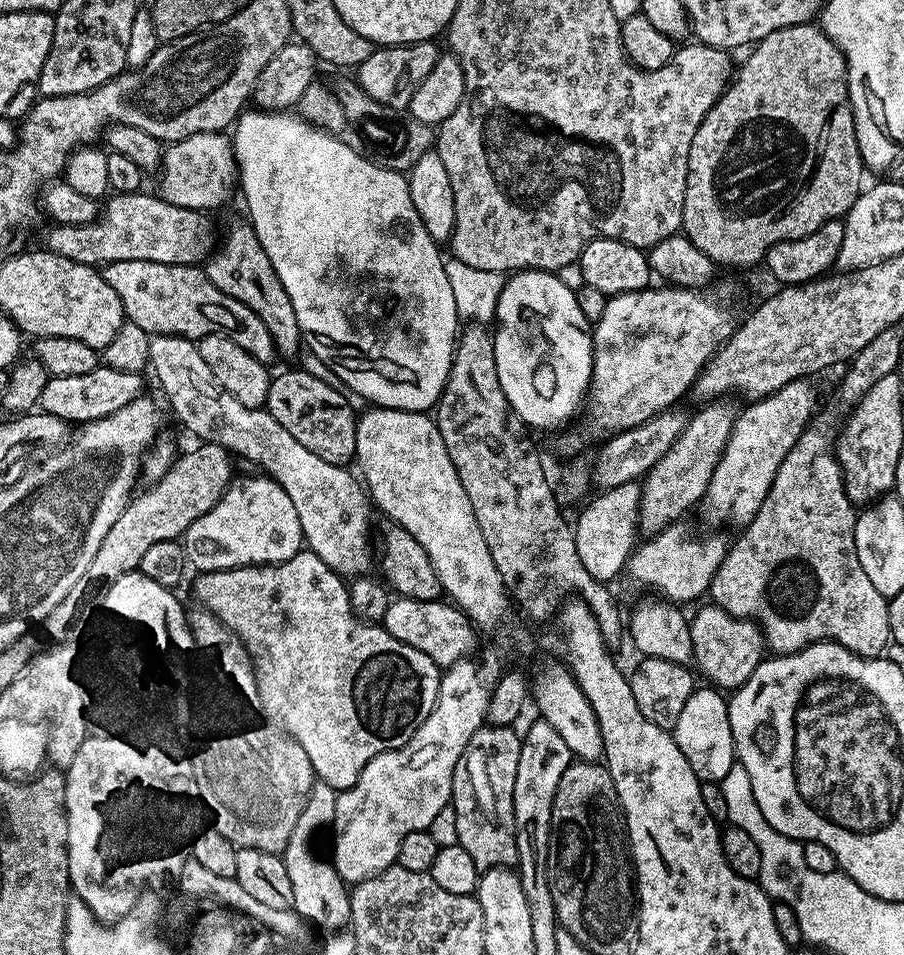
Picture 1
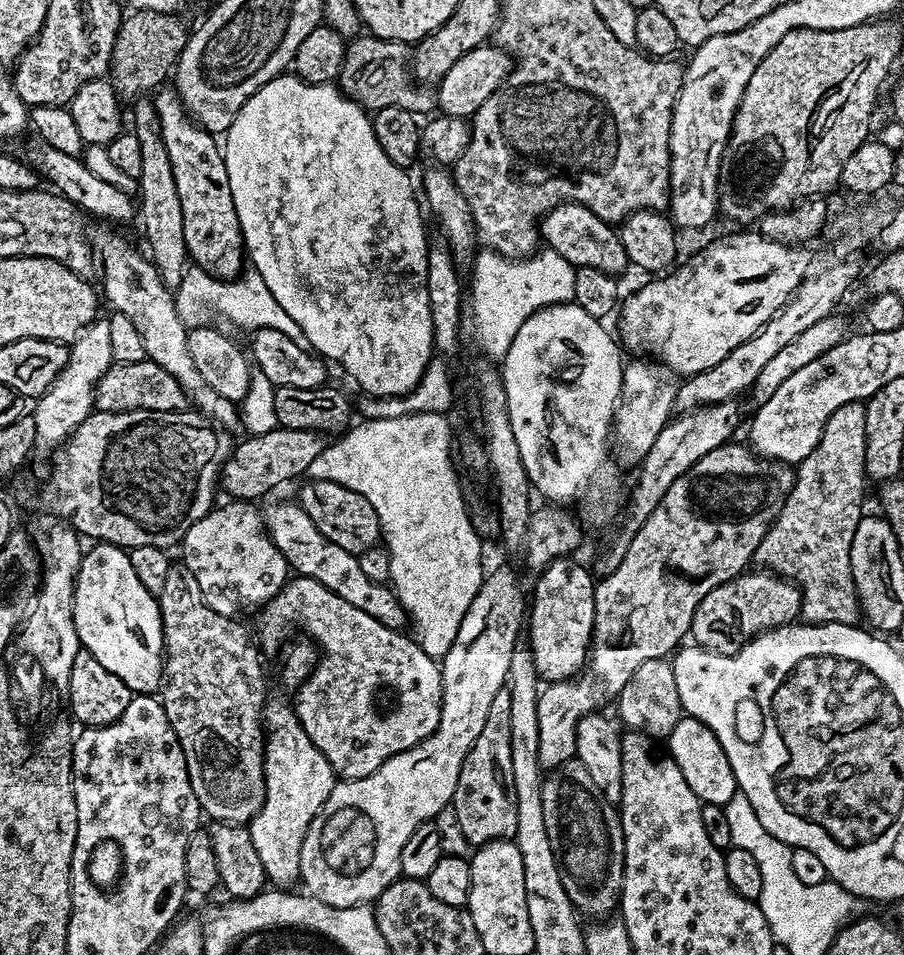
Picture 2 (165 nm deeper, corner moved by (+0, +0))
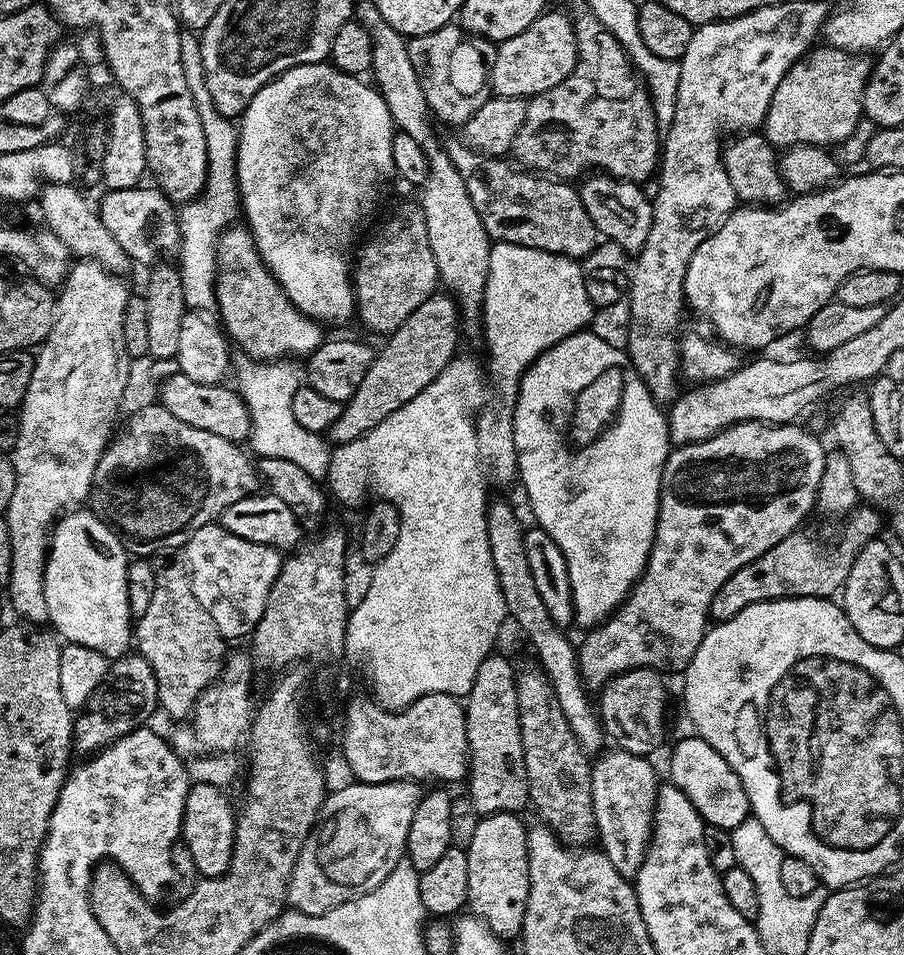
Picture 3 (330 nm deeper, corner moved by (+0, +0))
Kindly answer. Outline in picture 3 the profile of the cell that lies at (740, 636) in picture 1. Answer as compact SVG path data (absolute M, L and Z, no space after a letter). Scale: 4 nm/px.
M860 506L843 521L844 529L836 540L832 552L828 548L820 548L820 544L804 530L797 530L782 538L778 546L770 546L766 554L754 558L754 562L746 562L742 570L730 574L726 582L722 582L722 590L714 594L712 611L713 621L729 620L738 614L738 610L746 610L746 606L754 606L754 602L763 600L785 600L788 596L798 598L832 598L843 589L848 581L850 570L854 566L856 556L871 540L881 535L882 516L871 506Z

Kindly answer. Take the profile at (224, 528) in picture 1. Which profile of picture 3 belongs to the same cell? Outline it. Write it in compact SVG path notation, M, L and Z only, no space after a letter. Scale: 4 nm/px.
M213 522L194 530L194 534L183 546L182 555L183 563L192 577L194 598L198 598L198 602L202 602L202 610L206 610L210 618L214 618L214 626L218 626L225 641L232 642L239 636L251 637L266 610L270 586L274 586L274 578L278 578L280 573L281 553L268 544L246 542L246 538L238 538L238 534L230 534L230 530L226 530L218 522Z

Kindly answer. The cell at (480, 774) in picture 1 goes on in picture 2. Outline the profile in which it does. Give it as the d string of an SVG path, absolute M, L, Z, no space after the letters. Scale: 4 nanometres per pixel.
M507 686L498 690L498 694L494 694L494 702L486 714L485 724L482 725L482 734L478 734L474 746L462 762L458 786L452 795L450 807L458 810L458 822L462 825L466 838L474 846L515 837L518 826L518 802L514 794L514 765L510 759L510 690Z

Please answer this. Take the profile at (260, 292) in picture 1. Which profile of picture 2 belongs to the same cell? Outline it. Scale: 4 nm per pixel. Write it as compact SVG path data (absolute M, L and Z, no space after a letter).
M161 87L155 93L154 103L160 123L160 137L166 146L166 154L170 156L170 170L174 170L174 186L178 186L178 202L182 202L182 234L186 238L191 263L220 280L235 280L245 271L246 253L244 235L238 222L238 210L234 210L234 194L230 194L230 174L226 174L221 145L213 133L201 128L188 115L175 87Z

